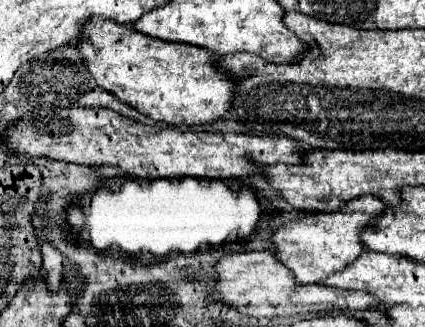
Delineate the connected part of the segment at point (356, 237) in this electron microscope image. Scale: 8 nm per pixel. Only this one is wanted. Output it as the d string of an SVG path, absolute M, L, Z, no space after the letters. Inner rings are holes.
M360 196L356 200L350 200L344 208L338 212L320 212L320 214L310 214L302 220L294 220L290 224L284 224L278 228L278 232L270 238L274 242L274 252L276 258L286 264L296 280L300 284L322 284L328 276L342 272L348 264L356 262L360 254L368 252L368 248L362 242L362 232L372 224L380 212L384 212L386 204L378 196Z

